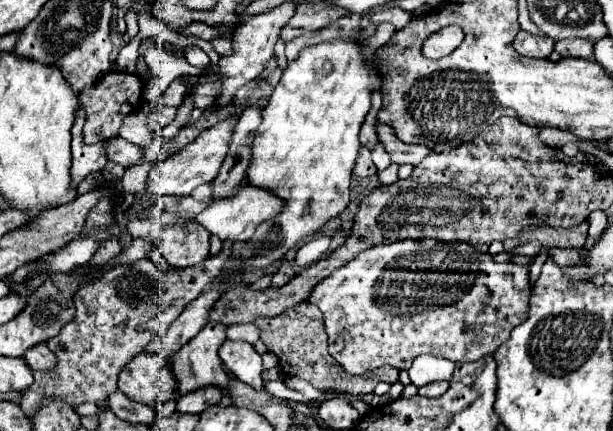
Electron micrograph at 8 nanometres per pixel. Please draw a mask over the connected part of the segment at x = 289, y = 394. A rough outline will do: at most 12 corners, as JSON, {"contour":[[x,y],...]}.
{"contour":[[282,380],[271,381],[264,388],[274,396],[298,401],[310,408],[319,406]]}

